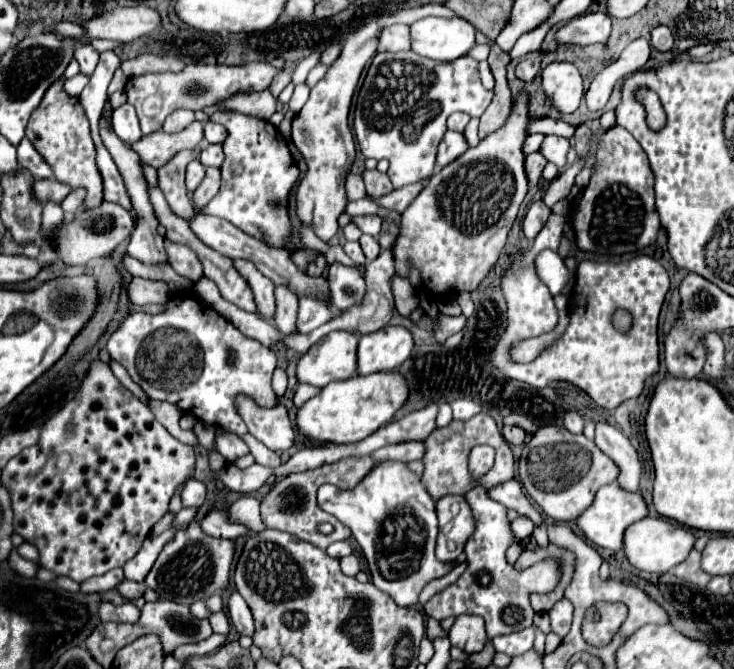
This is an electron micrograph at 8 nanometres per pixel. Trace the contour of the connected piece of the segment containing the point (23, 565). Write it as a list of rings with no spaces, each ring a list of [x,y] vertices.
[[[13,549],[9,556],[9,564],[12,570],[25,577],[35,577],[38,565],[32,561],[22,558],[15,549]]]

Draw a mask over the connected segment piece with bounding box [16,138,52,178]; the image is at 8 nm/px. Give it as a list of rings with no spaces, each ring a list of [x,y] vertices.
[[[24,138],[24,142],[20,142],[20,146],[16,150],[18,150],[18,164],[24,170],[28,170],[34,178],[52,178],[50,166],[36,152],[36,148],[32,146],[32,142],[28,142],[28,138]]]

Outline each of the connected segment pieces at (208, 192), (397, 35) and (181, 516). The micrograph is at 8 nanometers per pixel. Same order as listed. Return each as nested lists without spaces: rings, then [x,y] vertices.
[[[206,168],[206,178],[202,180],[202,184],[196,188],[196,192],[192,194],[192,202],[194,206],[200,210],[204,208],[220,190],[220,170],[218,168]]]
[[[394,24],[382,30],[378,38],[378,52],[400,52],[410,50],[410,32],[404,24]]]
[[[195,507],[181,509],[180,512],[176,514],[171,528],[189,523],[196,516],[197,512],[198,508]]]

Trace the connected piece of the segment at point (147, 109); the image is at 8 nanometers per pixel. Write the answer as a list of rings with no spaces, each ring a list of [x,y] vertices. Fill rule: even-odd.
[[[250,62],[244,66],[206,66],[206,64],[188,64],[180,72],[162,72],[162,74],[142,74],[130,78],[126,82],[126,96],[128,104],[136,108],[140,118],[140,126],[144,134],[152,134],[162,130],[166,116],[174,110],[188,108],[188,110],[204,110],[216,106],[218,102],[238,94],[238,92],[262,92],[270,86],[272,78],[280,70],[266,64],[266,62]]]

